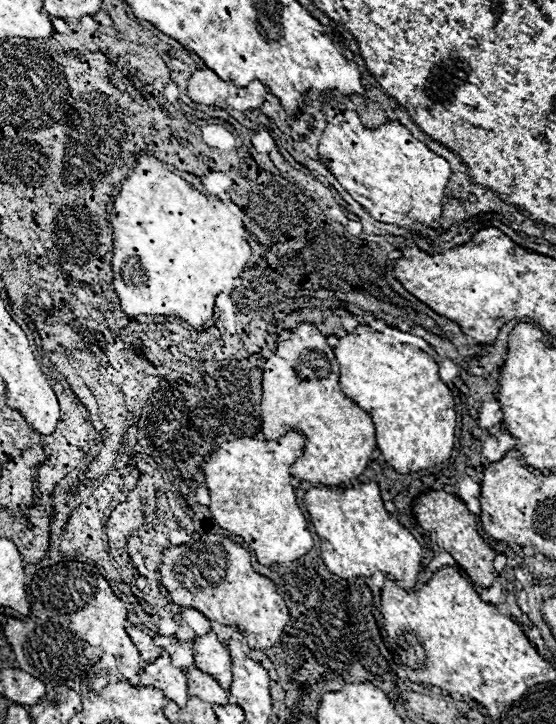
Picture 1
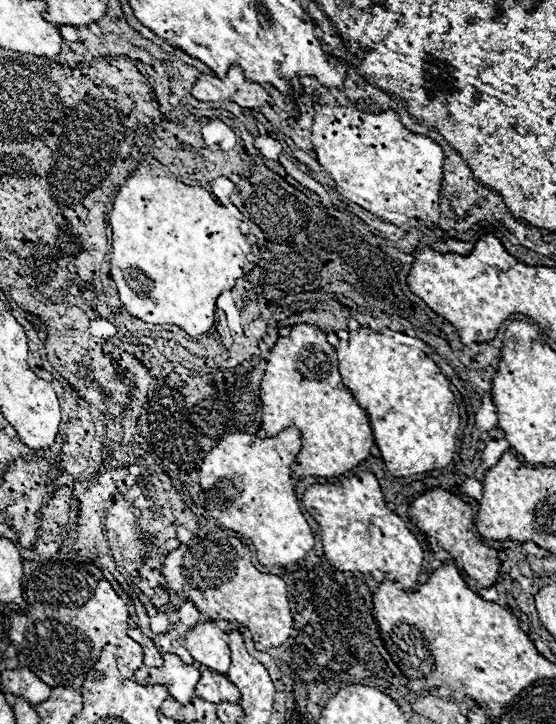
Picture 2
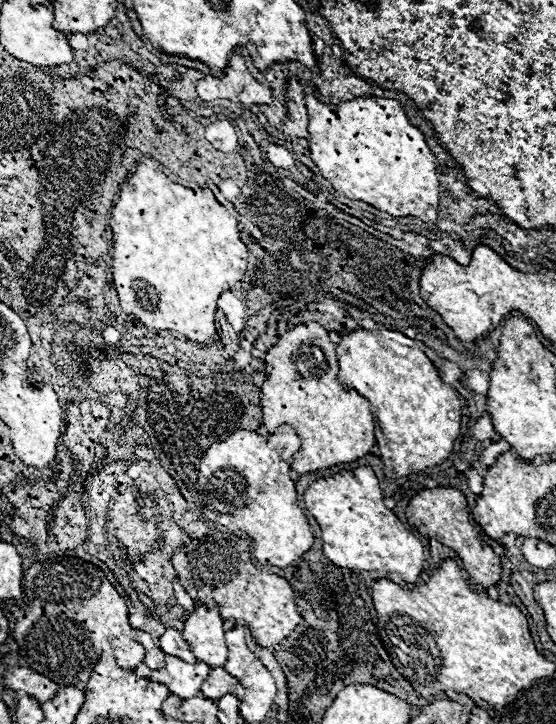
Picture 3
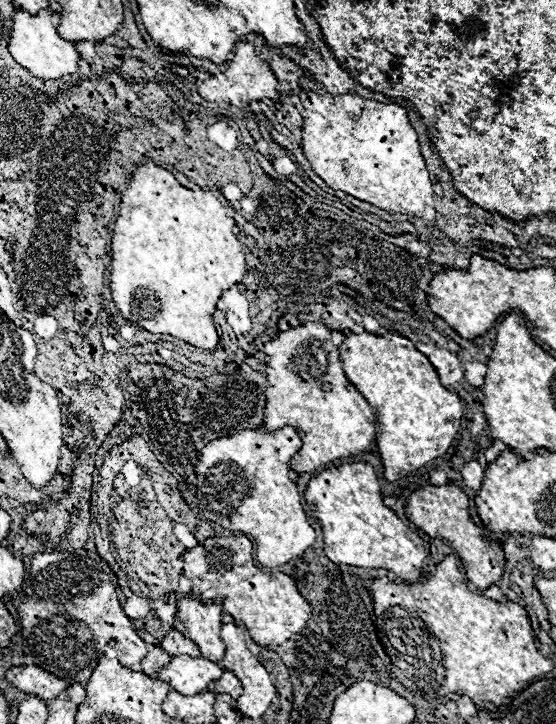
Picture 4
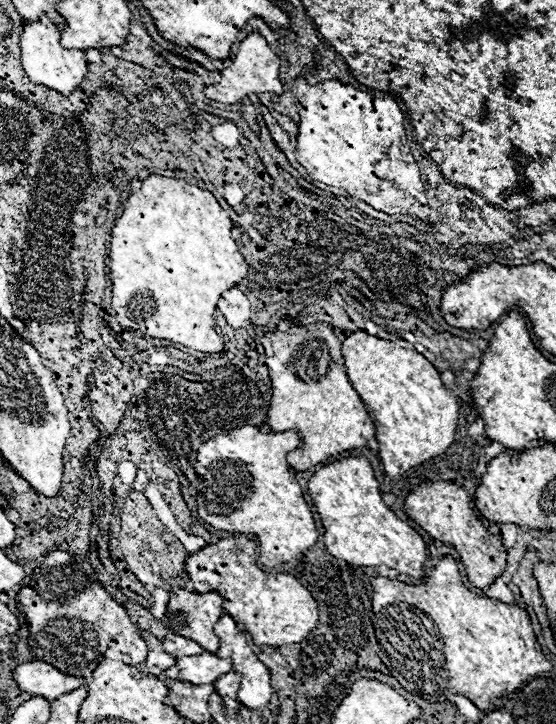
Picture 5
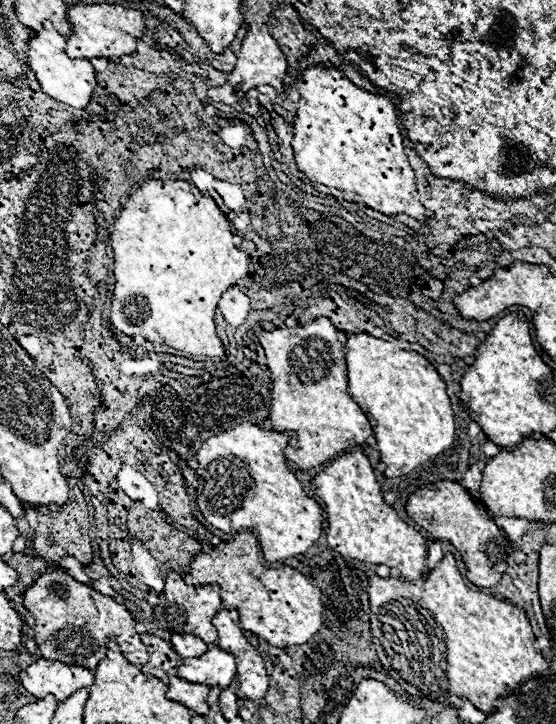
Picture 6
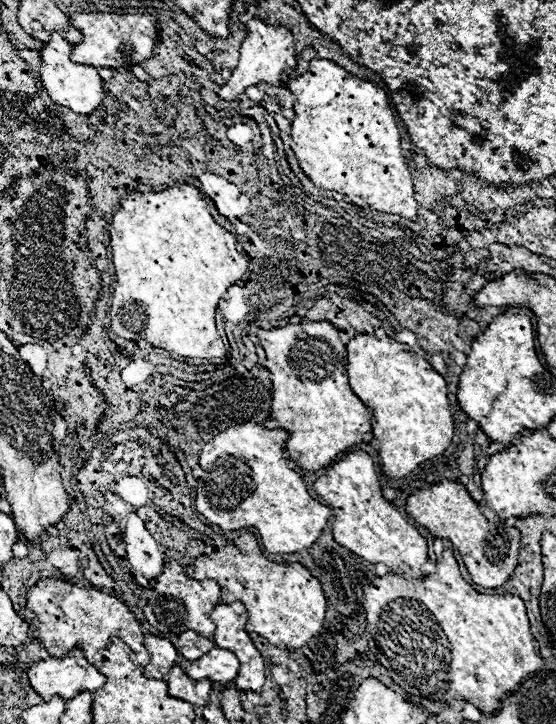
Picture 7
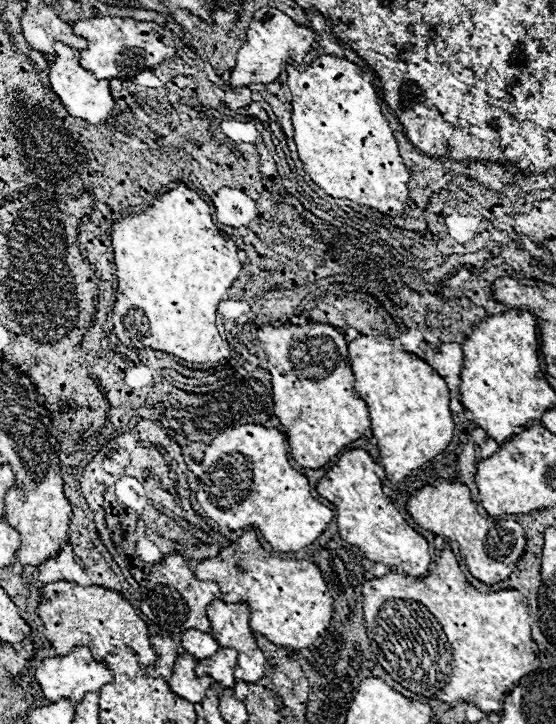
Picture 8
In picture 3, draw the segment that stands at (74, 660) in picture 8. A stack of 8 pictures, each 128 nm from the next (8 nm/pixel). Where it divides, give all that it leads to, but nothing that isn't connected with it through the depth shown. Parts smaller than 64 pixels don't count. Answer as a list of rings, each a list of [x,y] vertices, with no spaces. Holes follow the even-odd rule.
[[[8,668],[4,672],[4,686],[8,690],[36,696],[36,700],[52,700],[58,692],[58,684],[48,680],[46,676],[34,672],[32,668]]]

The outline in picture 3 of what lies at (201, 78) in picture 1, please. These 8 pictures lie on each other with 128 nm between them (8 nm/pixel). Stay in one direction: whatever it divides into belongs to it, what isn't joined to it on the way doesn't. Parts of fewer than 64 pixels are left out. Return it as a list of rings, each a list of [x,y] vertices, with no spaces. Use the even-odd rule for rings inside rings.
[[[236,54],[230,58],[228,70],[224,72],[224,78],[204,76],[196,84],[196,92],[204,102],[212,100],[232,100],[242,102],[246,108],[252,104],[272,104],[272,90],[268,86],[262,86],[246,68],[244,56]]]

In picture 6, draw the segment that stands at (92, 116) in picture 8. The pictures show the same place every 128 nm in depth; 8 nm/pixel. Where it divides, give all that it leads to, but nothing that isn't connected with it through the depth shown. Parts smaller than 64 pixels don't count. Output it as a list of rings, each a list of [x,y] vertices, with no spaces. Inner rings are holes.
[[[45,20],[42,25],[42,32],[38,32],[30,40],[30,46],[28,46],[30,48],[28,50],[30,68],[34,70],[36,80],[42,86],[42,92],[52,96],[58,102],[64,102],[64,104],[72,106],[72,108],[86,108],[90,104],[94,88],[98,86],[94,66],[88,60],[68,58],[66,56],[66,38],[54,30],[50,21]]]

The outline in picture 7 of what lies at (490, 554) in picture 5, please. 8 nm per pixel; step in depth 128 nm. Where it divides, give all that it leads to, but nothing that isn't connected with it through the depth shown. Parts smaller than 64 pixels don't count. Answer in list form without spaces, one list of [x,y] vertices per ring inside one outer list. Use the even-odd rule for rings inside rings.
[[[444,480],[440,484],[416,490],[416,494],[406,500],[406,512],[432,536],[446,538],[458,548],[472,580],[478,586],[496,588],[512,576],[518,562],[518,548],[522,538],[520,532],[514,526],[506,526],[504,522],[488,520],[482,514],[478,502],[472,500],[462,484]]]

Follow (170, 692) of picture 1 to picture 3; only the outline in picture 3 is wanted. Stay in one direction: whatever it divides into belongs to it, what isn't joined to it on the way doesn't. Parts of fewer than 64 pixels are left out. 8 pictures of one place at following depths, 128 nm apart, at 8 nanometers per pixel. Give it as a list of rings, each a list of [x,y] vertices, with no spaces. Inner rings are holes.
[[[166,656],[166,666],[162,670],[152,670],[150,678],[166,684],[168,690],[180,698],[192,698],[200,692],[200,686],[210,670],[212,668],[204,662],[188,664],[178,656]]]

